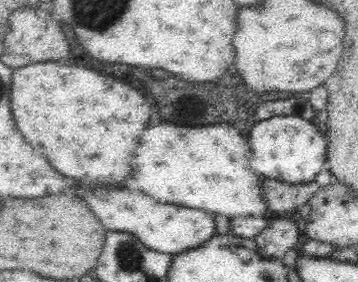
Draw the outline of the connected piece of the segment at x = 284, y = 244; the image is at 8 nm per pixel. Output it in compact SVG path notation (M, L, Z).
M284 218L271 220L267 227L255 237L257 252L268 260L283 260L283 256L289 249L297 248L295 243L299 241L299 221Z

